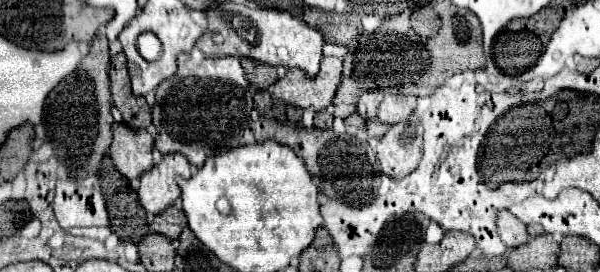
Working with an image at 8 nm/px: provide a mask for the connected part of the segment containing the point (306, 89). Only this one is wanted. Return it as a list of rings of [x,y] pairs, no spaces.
[[[323,57],[317,79],[309,79],[303,71],[287,71],[287,75],[269,87],[271,95],[283,103],[301,109],[323,111],[331,105],[341,83],[343,61],[337,57]]]

